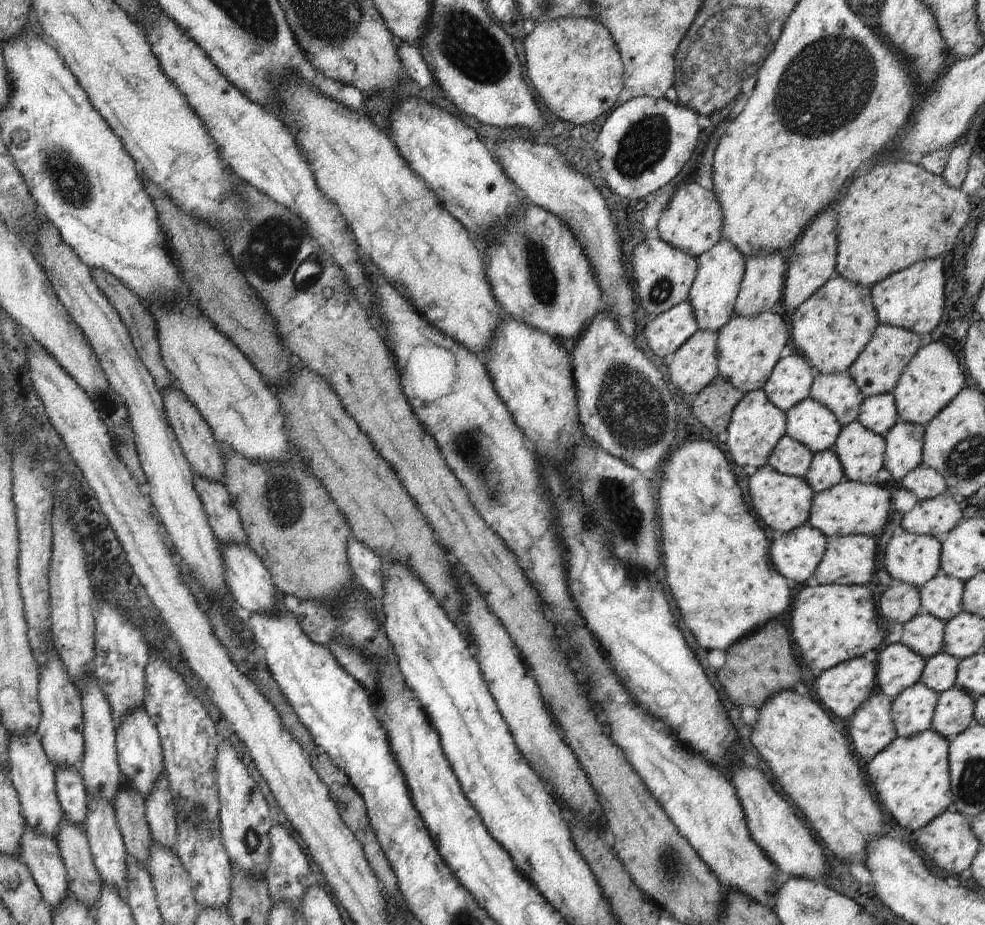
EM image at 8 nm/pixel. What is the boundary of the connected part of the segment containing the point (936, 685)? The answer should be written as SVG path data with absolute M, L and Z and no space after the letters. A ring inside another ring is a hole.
M944 652L931 656L929 659L925 659L919 681L935 693L943 693L954 686L960 661Z

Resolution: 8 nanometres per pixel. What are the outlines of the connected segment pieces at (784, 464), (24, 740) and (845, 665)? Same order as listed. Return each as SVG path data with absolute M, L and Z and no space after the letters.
M784 435L772 449L767 464L781 475L805 478L812 457L813 452L808 447L791 436Z
M33 733L22 737L19 735L10 736L9 749L5 759L11 764L8 775L16 789L25 824L38 834L56 840L60 821L64 818L55 789L55 771L57 768L46 756L38 734Z
M862 656L841 662L825 671L818 672L814 688L816 688L816 696L822 702L823 708L830 710L832 714L836 714L838 718L850 720L860 704L877 690L875 667L875 662L868 661L868 659Z

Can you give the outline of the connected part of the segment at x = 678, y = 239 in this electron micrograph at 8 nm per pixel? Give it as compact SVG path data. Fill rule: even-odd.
M697 181L680 187L662 211L658 221L658 236L682 252L698 258L721 239L723 214L714 191L703 188Z

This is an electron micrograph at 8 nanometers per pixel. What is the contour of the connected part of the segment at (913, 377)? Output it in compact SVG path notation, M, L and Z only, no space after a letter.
M933 340L927 346L920 347L900 375L892 392L900 420L926 426L965 387L964 372L961 360L942 342Z

